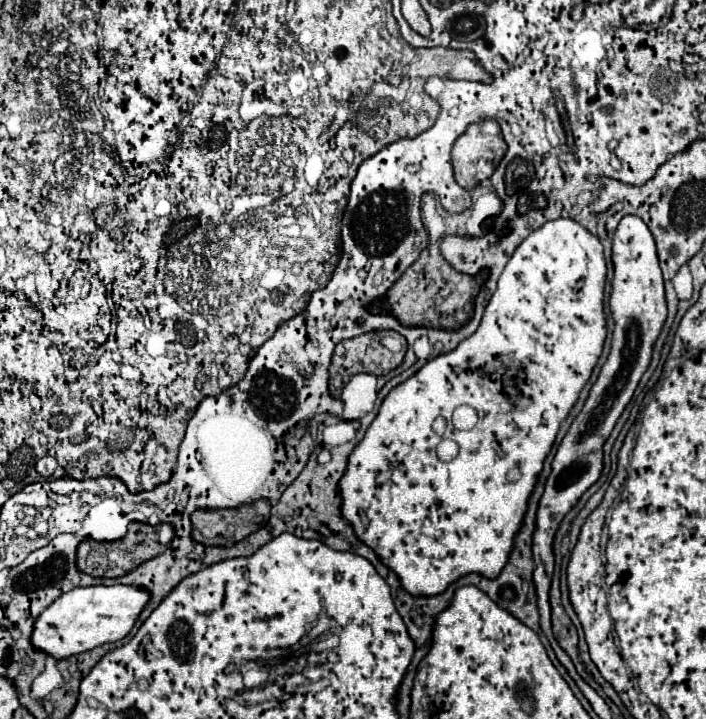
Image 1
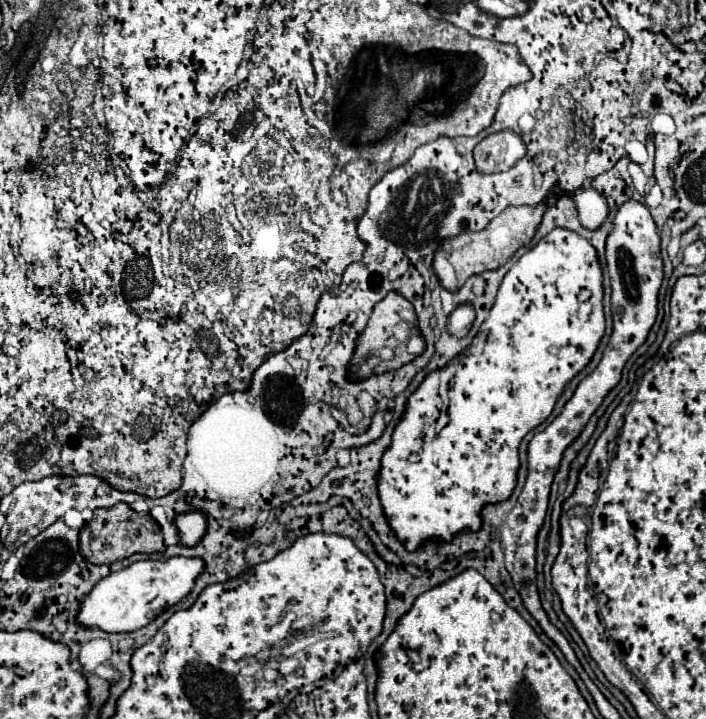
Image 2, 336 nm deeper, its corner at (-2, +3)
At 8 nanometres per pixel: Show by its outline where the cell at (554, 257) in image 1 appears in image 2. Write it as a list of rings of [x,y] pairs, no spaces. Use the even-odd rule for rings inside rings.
[[[555,227],[531,251],[521,255],[519,261],[503,277],[499,293],[497,293],[497,299],[495,299],[495,305],[493,305],[489,317],[485,319],[485,323],[481,325],[479,333],[475,335],[469,351],[463,353],[463,357],[459,357],[457,373],[449,381],[449,393],[447,393],[449,395],[449,403],[443,405],[443,399],[439,395],[439,373],[437,371],[429,373],[423,379],[423,383],[407,399],[405,411],[403,411],[399,423],[395,425],[395,431],[393,431],[393,437],[391,437],[391,445],[385,449],[385,453],[381,457],[381,469],[379,469],[379,475],[377,475],[377,491],[379,491],[379,499],[381,499],[381,505],[383,505],[383,513],[387,517],[387,523],[395,531],[397,539],[405,545],[407,551],[415,551],[415,549],[423,547],[425,541],[449,543],[457,533],[461,533],[465,529],[479,531],[483,527],[483,519],[481,519],[483,507],[507,501],[511,497],[511,493],[513,493],[513,489],[517,485],[519,443],[521,443],[521,439],[531,429],[541,425],[551,415],[551,411],[553,411],[557,399],[561,397],[561,393],[565,391],[567,383],[591,361],[591,357],[597,351],[599,341],[601,341],[601,337],[605,333],[605,327],[605,317],[603,317],[603,271],[601,271],[601,263],[597,259],[597,251],[579,233],[563,229],[563,227]]]

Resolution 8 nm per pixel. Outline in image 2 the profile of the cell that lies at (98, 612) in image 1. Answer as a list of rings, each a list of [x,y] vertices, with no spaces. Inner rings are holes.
[[[171,557],[171,559],[163,559],[163,561],[137,561],[117,573],[107,575],[105,579],[101,579],[91,593],[87,593],[81,599],[81,609],[77,613],[77,623],[83,627],[97,627],[105,633],[129,633],[129,631],[137,631],[141,627],[145,627],[147,623],[151,623],[159,613],[163,613],[167,607],[179,603],[195,585],[195,579],[199,577],[199,573],[203,571],[203,561],[201,559],[189,559],[189,557]]]

